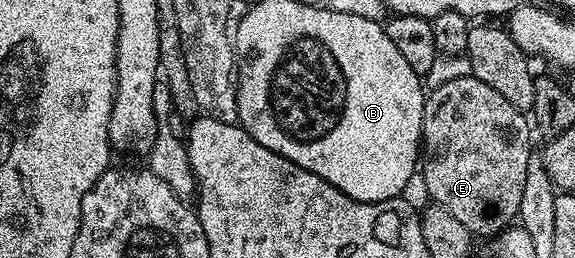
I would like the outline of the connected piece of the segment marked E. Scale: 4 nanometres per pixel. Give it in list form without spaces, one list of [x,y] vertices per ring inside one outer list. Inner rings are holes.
[[[467,76],[452,79],[449,83],[443,83],[432,88],[426,94],[423,103],[423,139],[421,142],[421,177],[423,173],[423,185],[427,188],[428,195],[431,196],[428,198],[434,204],[445,207],[445,211],[451,212],[476,238],[487,237],[486,239],[491,239],[502,233],[519,215],[518,208],[521,202],[521,194],[524,192],[525,171],[528,170],[529,157],[533,154],[531,133],[533,137],[533,129],[525,116],[524,110],[513,107],[513,103],[508,103],[498,91],[493,91],[493,87],[488,87],[486,83],[481,83],[481,79]]]

